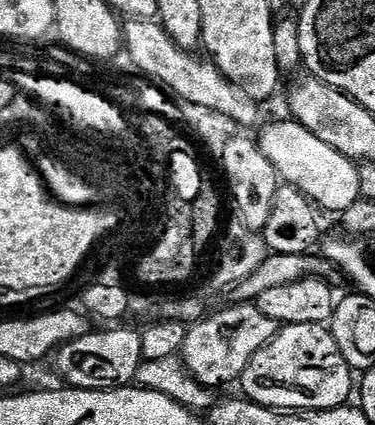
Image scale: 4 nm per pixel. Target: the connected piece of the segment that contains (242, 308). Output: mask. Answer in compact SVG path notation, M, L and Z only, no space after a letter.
M236 302L234 306L223 307L216 315L208 314L192 322L185 337L185 345L181 352L182 361L192 378L205 388L216 389L215 387L221 386L222 383L231 383L234 379L235 382L242 380L249 361L253 361L255 354L265 349L265 345L269 345L269 341L273 341L273 337L279 332L281 325L273 321L273 317L265 317L265 313L261 313L261 309L254 302Z

